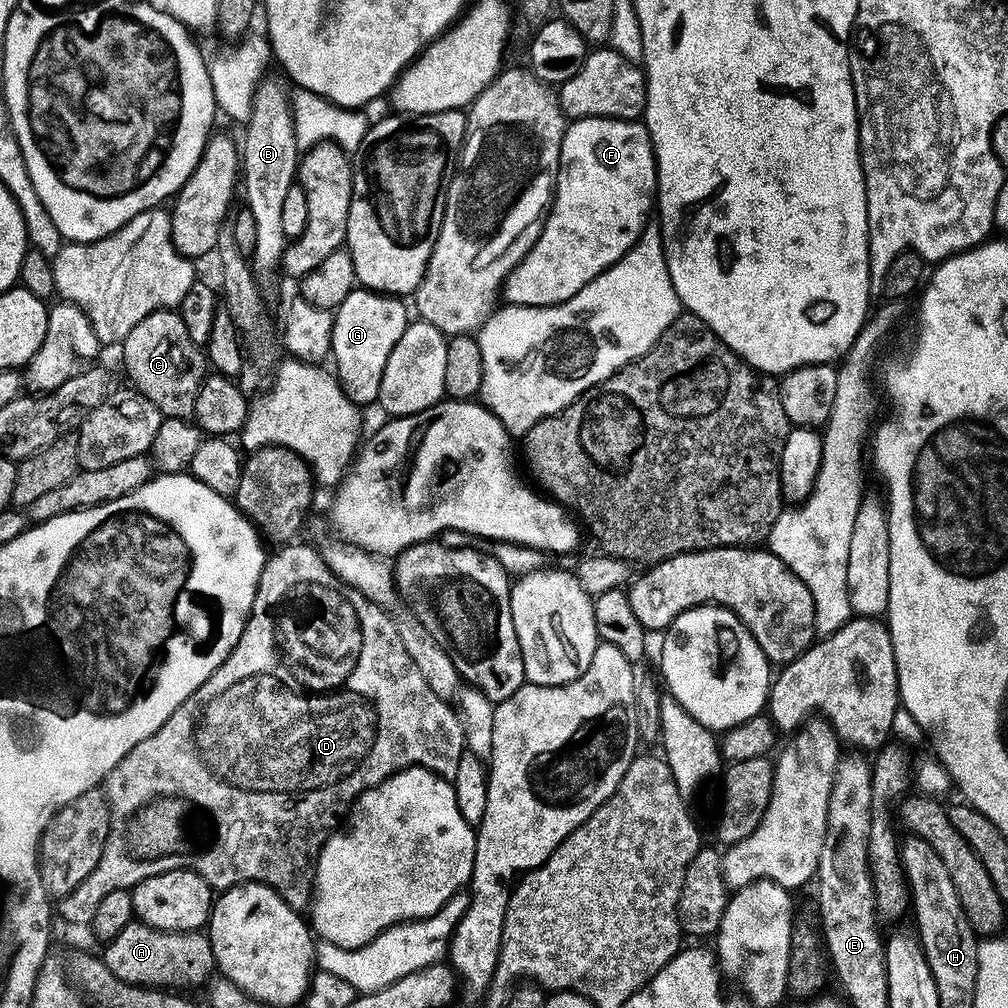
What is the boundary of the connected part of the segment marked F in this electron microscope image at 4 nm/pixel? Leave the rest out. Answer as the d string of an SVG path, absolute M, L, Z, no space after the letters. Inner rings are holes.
M591 116L571 121L564 130L560 173L544 229L524 260L505 278L505 301L545 308L574 298L582 286L636 245L656 203L656 151L640 120Z

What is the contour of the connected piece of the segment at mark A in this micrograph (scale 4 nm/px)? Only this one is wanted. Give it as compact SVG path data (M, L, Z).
M139 918L133 920L130 926L122 930L113 940L107 941L102 959L110 974L127 984L136 984L140 988L159 988L161 990L190 990L207 985L217 971L216 959L212 943L207 931L198 932L171 932L170 930L158 930L151 928L149 924L143 924Z

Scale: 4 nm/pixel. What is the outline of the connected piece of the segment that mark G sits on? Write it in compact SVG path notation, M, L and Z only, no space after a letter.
M357 286L334 309L330 360L336 363L334 375L340 381L341 390L357 406L375 405L379 401L382 374L390 359L390 350L394 350L410 323L404 303L403 299Z

